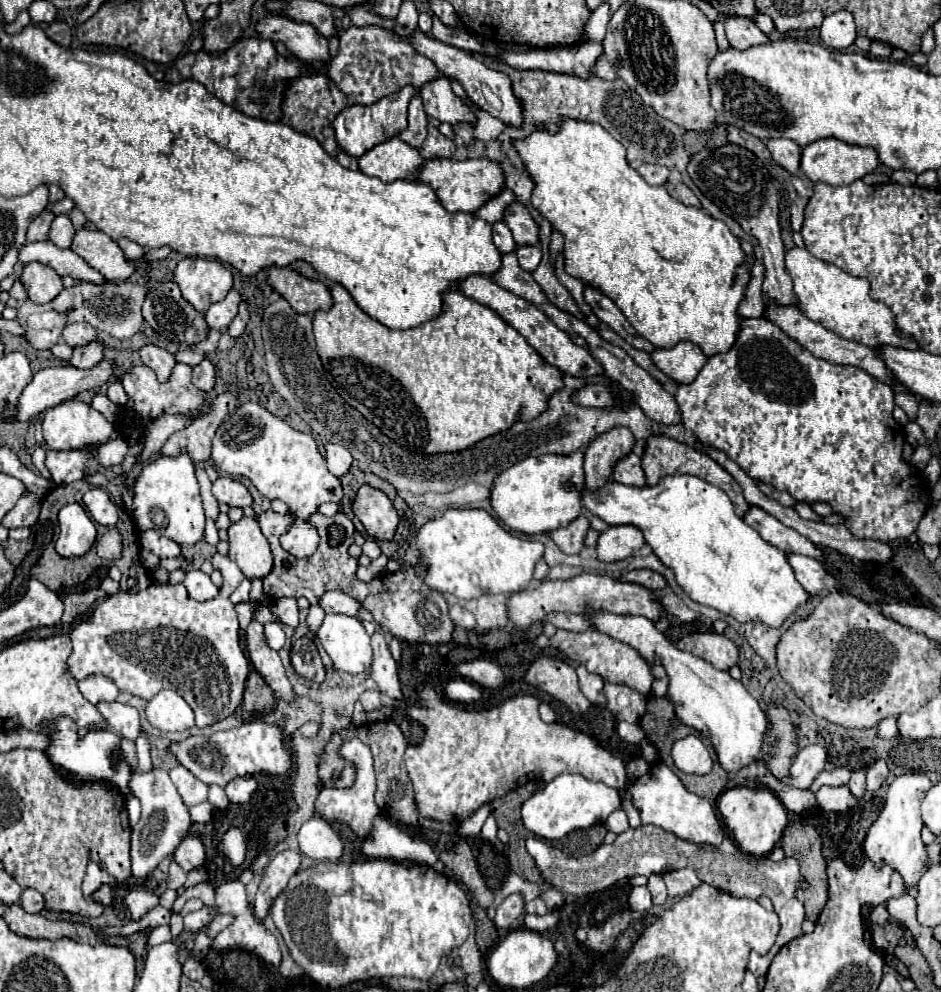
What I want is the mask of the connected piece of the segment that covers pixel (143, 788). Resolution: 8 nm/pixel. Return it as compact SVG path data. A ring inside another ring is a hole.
M163 768L135 774L131 778L131 792L139 798L143 806L141 820L131 830L131 872L135 878L145 878L159 866L163 858L171 856L173 850L181 844L181 838L185 838L191 826L191 818L187 806L181 802L181 796L169 778L169 772Z

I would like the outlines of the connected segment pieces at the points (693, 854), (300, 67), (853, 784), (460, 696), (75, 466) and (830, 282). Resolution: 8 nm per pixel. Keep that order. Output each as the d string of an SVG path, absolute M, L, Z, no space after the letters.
M647 824L647 826L629 828L621 832L611 846L601 844L595 852L581 856L581 858L567 858L563 852L547 844L543 838L535 838L535 836L527 838L527 852L535 860L537 870L547 884L563 892L575 894L575 896L601 892L609 888L611 884L615 884L617 880L629 878L633 874L643 874L643 876L665 874L677 868L691 868L699 874L703 882L739 898L755 900L759 896L767 896L773 902L773 908L779 916L781 930L775 938L773 948L765 956L750 954L749 972L753 972L755 976L766 976L779 948L791 942L793 938L801 936L801 922L805 918L805 910L803 910L803 904L795 898L795 892L797 892L797 886L807 886L807 882L799 872L799 862L795 858L783 858L781 862L773 862L769 856L757 858L757 856L745 854L739 850L737 844L733 844L731 838L725 838L721 846L709 846L709 844L699 846L693 842L679 840L677 836L661 830L659 826Z
M249 38L249 40L237 40L231 48L227 48L217 56L199 50L195 54L185 54L177 58L173 66L167 70L167 80L169 82L197 80L213 96L233 106L237 112L245 116L277 122L281 118L281 102L283 102L283 92L287 88L287 80L307 72L309 68L305 66L303 60L295 56L277 56L275 44L271 40Z
M855 770L851 774L851 780L849 780L849 790L851 794L857 798L857 800L863 800L865 796L865 770Z
M453 678L445 686L445 696L453 702L477 702L477 700L481 700L483 692L475 682L467 682L463 678Z
M47 450L45 466L51 472L51 478L55 484L69 484L83 478L85 460L91 456L91 450L67 450L67 452L55 452Z
M791 248L785 254L785 268L787 274L793 278L793 292L797 296L797 308L813 322L819 322L827 330L835 332L841 338L861 342L869 348L873 346L901 346L909 350L917 350L919 346L911 338L901 338L895 328L895 316L893 312L881 304L875 302L869 296L869 282L865 278L855 278L841 268L815 258L805 248Z

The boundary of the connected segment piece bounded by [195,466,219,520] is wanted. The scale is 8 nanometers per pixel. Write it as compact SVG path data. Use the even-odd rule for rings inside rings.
M197 466L197 480L199 480L199 486L201 486L201 500L203 500L203 506L205 506L205 514L211 518L211 520L217 520L219 516L219 504L217 500L213 498L211 494L211 480L209 476L205 474L205 468L203 466Z

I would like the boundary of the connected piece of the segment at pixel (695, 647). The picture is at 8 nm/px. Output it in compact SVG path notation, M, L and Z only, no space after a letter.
M695 632L689 636L683 636L677 642L679 650L691 652L705 662L713 664L717 670L727 670L737 664L737 646L723 634L715 632Z

